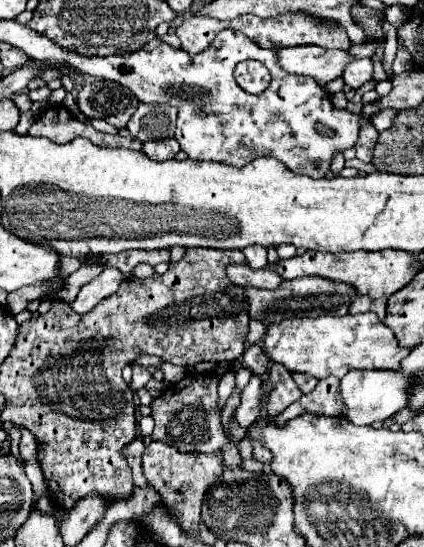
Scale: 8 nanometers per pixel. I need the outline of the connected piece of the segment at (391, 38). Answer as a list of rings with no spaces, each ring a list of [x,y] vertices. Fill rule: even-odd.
[[[384,19],[384,23],[382,24],[382,28],[386,33],[386,43],[384,46],[384,55],[383,55],[383,69],[387,75],[391,73],[391,66],[396,57],[397,48],[398,48],[398,40],[397,40],[397,31],[396,28],[388,21]]]

